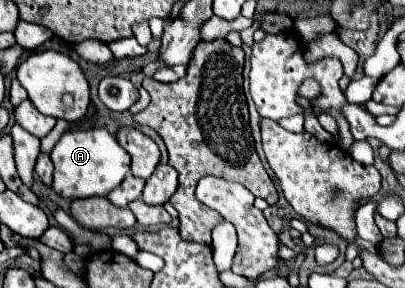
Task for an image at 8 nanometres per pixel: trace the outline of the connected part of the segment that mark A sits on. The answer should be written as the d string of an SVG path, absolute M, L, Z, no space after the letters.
M71 129L61 135L53 151L49 153L55 173L53 173L53 191L67 199L83 199L83 197L105 197L111 189L115 189L125 175L129 173L131 157L117 143L117 139L107 129Z

